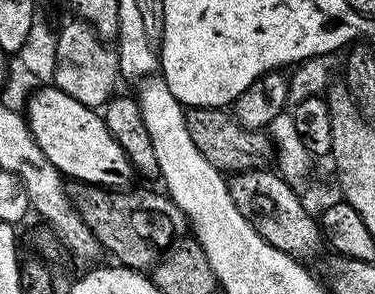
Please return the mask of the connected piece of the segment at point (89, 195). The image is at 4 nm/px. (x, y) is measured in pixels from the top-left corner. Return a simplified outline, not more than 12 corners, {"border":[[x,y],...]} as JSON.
{"border":[[73,182],[69,197],[118,265],[144,273],[184,237],[164,191]]}

